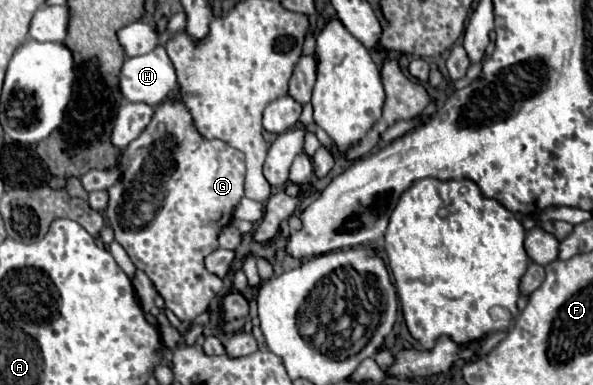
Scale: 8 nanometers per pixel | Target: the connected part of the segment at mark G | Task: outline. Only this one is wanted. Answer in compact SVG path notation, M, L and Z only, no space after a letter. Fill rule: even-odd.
M167 100L155 108L153 120L141 136L121 152L117 168L121 172L119 180L107 190L107 226L113 228L115 240L125 248L133 264L149 276L165 306L181 322L193 322L223 288L223 280L205 268L205 258L219 250L219 232L231 222L235 206L243 198L245 156L223 140L207 140L197 130L189 108L181 100Z

